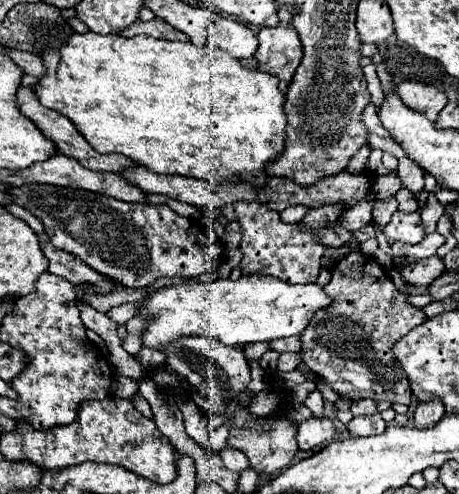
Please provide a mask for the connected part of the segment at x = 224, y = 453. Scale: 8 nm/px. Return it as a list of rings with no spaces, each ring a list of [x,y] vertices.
[[[223,448],[223,450],[219,452],[219,456],[221,456],[223,466],[229,468],[229,470],[233,470],[233,472],[241,472],[241,470],[249,468],[249,460],[245,458],[245,454],[241,454],[241,452],[235,450],[235,448]]]

